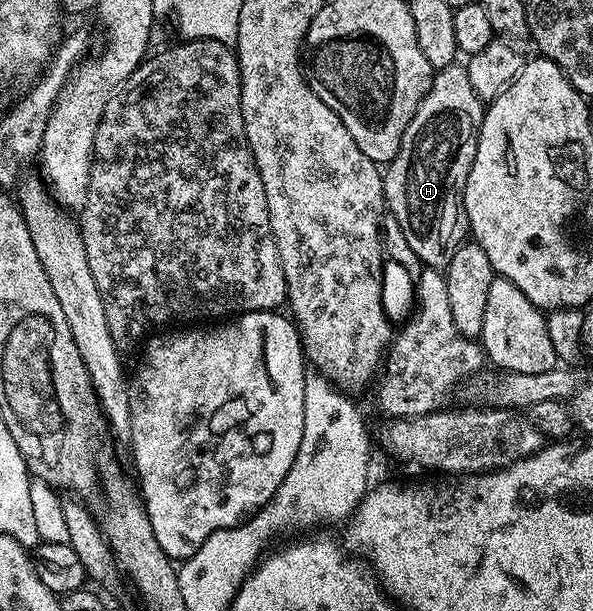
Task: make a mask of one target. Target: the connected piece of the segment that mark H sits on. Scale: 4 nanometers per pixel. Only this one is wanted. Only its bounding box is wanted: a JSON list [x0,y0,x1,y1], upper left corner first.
[384,63,483,269]

